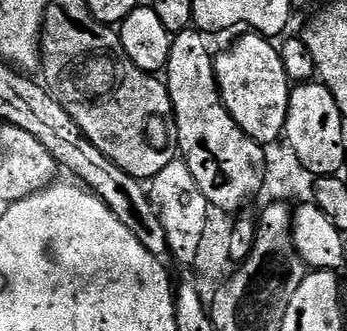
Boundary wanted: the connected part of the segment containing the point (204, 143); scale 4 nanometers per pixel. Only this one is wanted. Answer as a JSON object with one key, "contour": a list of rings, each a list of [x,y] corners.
{"contour":[[[197,27],[185,28],[172,39],[172,50],[164,69],[164,83],[170,91],[174,103],[174,117],[178,127],[178,150],[180,158],[187,164],[192,177],[207,199],[209,207],[223,208],[223,213],[238,214],[247,207],[246,204],[255,195],[261,193],[265,184],[265,154],[263,145],[256,143],[238,123],[228,114],[222,105],[222,94],[218,90],[218,79],[214,77],[214,56],[206,45],[207,37]]]}

